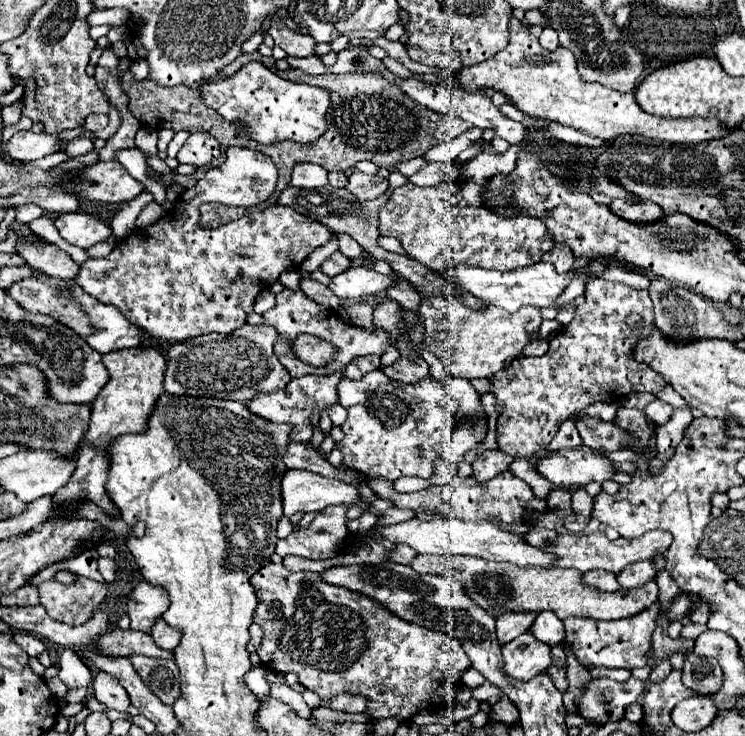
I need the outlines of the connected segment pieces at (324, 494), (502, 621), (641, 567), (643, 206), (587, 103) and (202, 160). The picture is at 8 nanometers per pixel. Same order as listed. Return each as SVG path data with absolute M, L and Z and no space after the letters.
M289 468L281 478L281 500L285 516L291 518L299 512L309 514L333 504L353 506L359 500L359 490L309 470Z
M505 614L497 618L497 638L501 644L511 642L521 632L525 632L537 614Z
M637 562L637 564L631 564L625 570L621 570L619 576L617 576L617 582L621 584L623 590L631 590L631 588L637 588L637 586L653 580L655 574L657 572L655 572L653 564L649 564L649 562Z
M611 200L609 210L629 222L639 222L639 224L655 222L663 216L661 208L647 200L641 200L641 204L629 204L629 200Z
M517 18L509 22L511 40L505 50L501 50L497 56L479 62L475 66L463 68L459 74L459 80L469 92L479 92L483 88L495 88L503 92L521 112L553 120L563 126L571 126L583 134L597 136L597 138L617 138L621 134L641 134L653 140L673 142L673 144L691 144L711 138L721 138L729 130L721 128L721 122L717 118L659 118L643 112L639 104L635 102L633 92L617 92L611 88L605 88L603 84L593 84L581 80L577 72L577 60L575 54L563 46L559 46L555 52L547 52L541 48L539 40L523 30Z
M191 134L177 154L179 164L203 166L219 158L219 142L209 134Z

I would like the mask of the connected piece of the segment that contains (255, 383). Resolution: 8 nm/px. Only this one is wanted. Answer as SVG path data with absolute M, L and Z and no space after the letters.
M245 324L229 336L201 334L171 346L165 372L165 392L173 396L209 396L245 402L257 392L275 392L287 386L289 372L273 354L279 332L273 326Z

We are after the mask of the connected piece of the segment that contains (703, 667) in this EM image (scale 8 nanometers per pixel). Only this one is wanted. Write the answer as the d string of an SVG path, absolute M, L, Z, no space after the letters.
M689 654L683 666L683 684L701 694L715 694L723 684L723 670L715 658L701 658L697 654Z

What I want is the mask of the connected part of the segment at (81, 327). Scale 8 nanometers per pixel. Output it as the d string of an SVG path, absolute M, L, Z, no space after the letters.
M25 278L15 282L7 290L25 310L41 312L53 316L61 324L75 330L91 348L101 354L123 350L123 348L137 348L145 342L143 330L133 326L115 306L101 304L99 300L91 298L83 292L83 288L75 280L61 280L61 278Z

